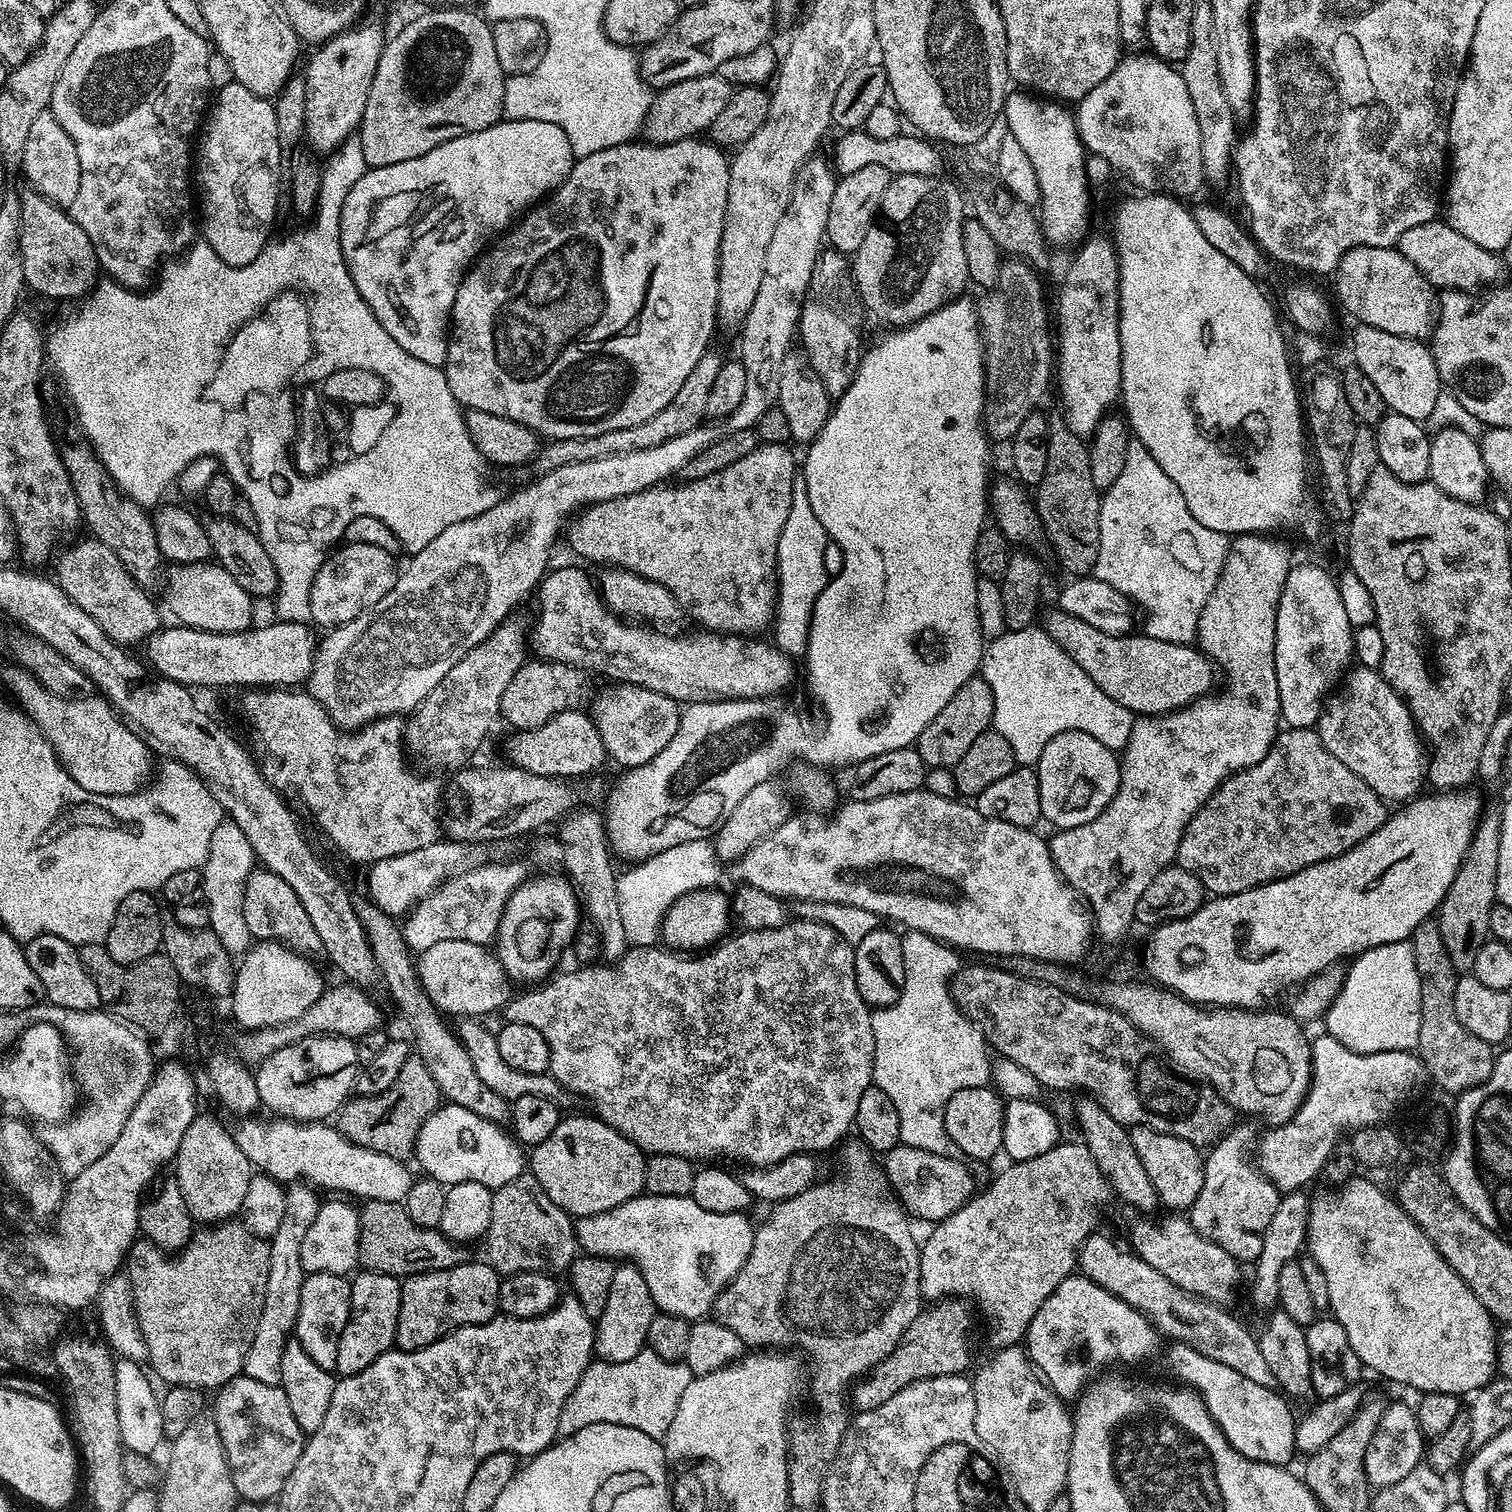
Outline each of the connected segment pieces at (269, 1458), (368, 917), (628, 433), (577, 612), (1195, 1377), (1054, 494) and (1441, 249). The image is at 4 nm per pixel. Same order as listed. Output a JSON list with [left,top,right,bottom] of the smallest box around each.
[[210,1374,306,1502],[356,902,510,1126],[534,350,725,474],[530,568,793,706],[1171,1342,1298,1465],[1034,423,1102,578],[1396,218,1506,291]]

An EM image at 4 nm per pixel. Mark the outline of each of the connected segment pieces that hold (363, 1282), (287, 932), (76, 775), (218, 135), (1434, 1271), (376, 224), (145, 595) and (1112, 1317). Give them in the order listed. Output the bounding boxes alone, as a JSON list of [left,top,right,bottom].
[[335,1270,401,1377],[242,866,324,958],[4,666,154,796],[194,82,282,266],[1306,1178,1498,1398],[340,119,574,368],[55,536,162,646],[1026,1274,1160,1402]]

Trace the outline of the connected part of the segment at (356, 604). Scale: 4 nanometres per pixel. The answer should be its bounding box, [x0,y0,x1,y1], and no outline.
[310,543,398,626]

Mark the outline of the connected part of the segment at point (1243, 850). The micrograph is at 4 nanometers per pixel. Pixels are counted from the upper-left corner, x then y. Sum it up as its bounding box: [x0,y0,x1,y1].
[1175,727,1389,896]

